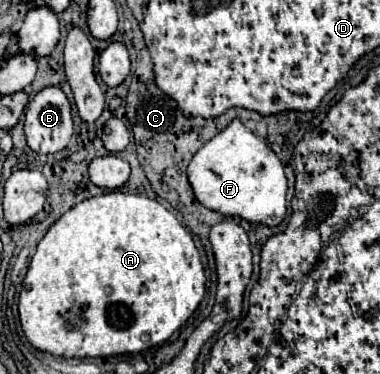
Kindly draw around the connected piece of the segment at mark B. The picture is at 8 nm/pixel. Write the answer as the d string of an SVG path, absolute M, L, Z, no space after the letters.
M44 87L42 91L34 95L24 115L24 133L26 133L26 141L30 149L34 149L36 153L44 153L44 155L58 153L68 145L74 133L74 121L72 121L70 101L60 87Z

